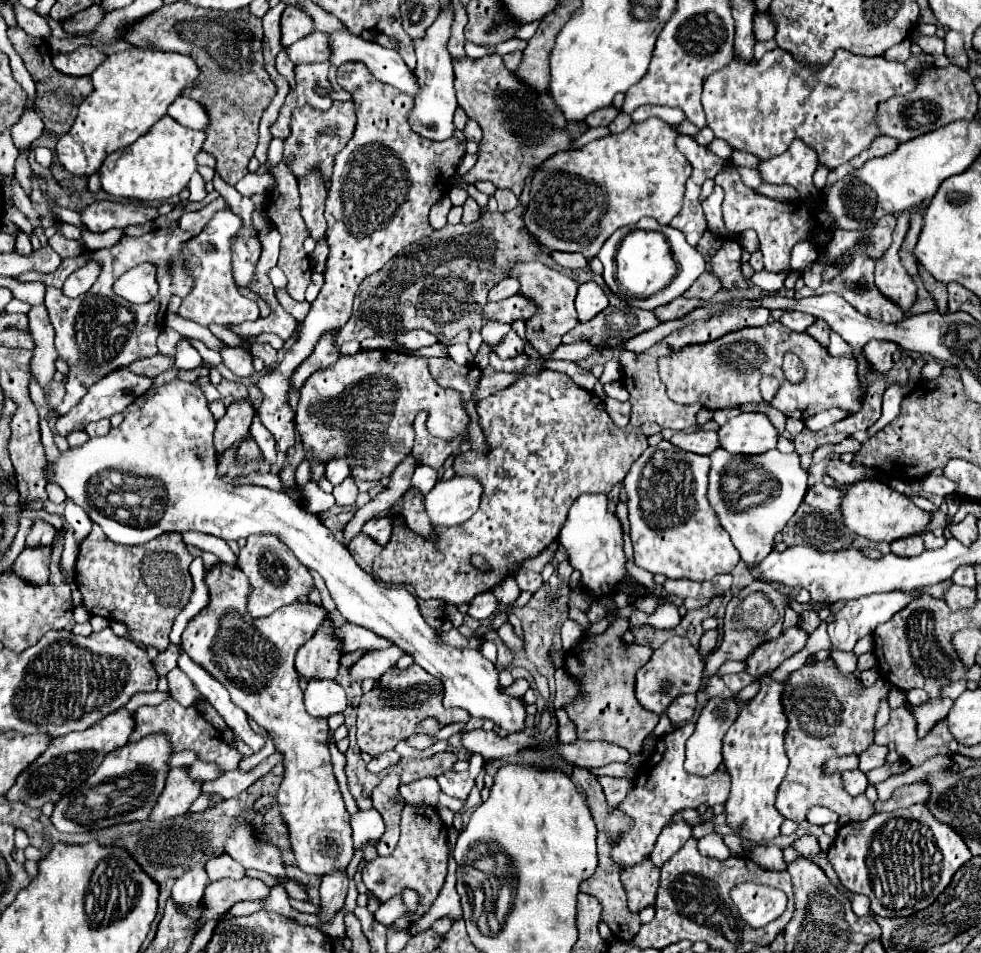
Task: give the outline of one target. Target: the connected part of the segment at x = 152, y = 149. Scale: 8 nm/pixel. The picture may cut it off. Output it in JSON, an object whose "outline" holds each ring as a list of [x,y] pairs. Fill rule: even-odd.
{"outline":[[[166,114],[148,134],[144,134],[124,150],[112,152],[104,160],[98,172],[100,188],[116,198],[132,198],[142,202],[160,202],[174,194],[180,194],[188,186],[188,180],[198,166],[196,154],[202,150],[204,138],[204,132],[190,130]]]}

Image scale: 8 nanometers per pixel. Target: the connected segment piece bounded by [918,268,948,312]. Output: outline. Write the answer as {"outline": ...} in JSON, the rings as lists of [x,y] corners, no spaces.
{"outline":[[[924,268],[918,270],[918,276],[920,276],[924,288],[928,290],[928,294],[930,294],[932,300],[934,300],[936,312],[948,312],[948,306],[946,306],[946,286],[944,286],[944,284],[938,284],[938,282],[930,276],[930,272],[926,272]]]}

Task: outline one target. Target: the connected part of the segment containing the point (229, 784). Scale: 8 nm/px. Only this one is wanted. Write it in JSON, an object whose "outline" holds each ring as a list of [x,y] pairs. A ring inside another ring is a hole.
{"outline":[[[274,752],[272,756],[268,756],[266,760],[262,760],[252,770],[246,770],[246,772],[244,770],[234,770],[234,772],[226,772],[226,776],[220,776],[214,782],[204,782],[202,794],[206,794],[206,792],[218,792],[224,798],[236,798],[250,784],[254,784],[258,778],[262,778],[264,774],[268,774],[272,770],[272,766],[276,766],[280,762],[282,762],[282,754]]]}

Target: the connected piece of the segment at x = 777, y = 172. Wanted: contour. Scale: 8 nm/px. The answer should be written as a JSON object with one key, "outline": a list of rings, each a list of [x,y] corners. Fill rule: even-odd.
{"outline":[[[794,140],[786,154],[760,162],[758,174],[766,184],[794,186],[802,198],[818,200],[820,192],[812,186],[812,174],[818,168],[818,156],[812,148],[806,148],[802,140]]]}

